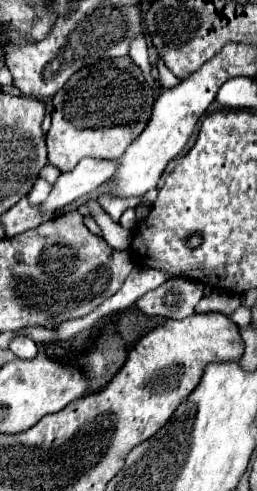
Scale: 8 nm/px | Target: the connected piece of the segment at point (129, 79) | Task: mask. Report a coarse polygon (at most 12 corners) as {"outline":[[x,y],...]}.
{"outline":[[130,57],[80,69],[52,99],[48,163],[118,159],[154,91]]}

